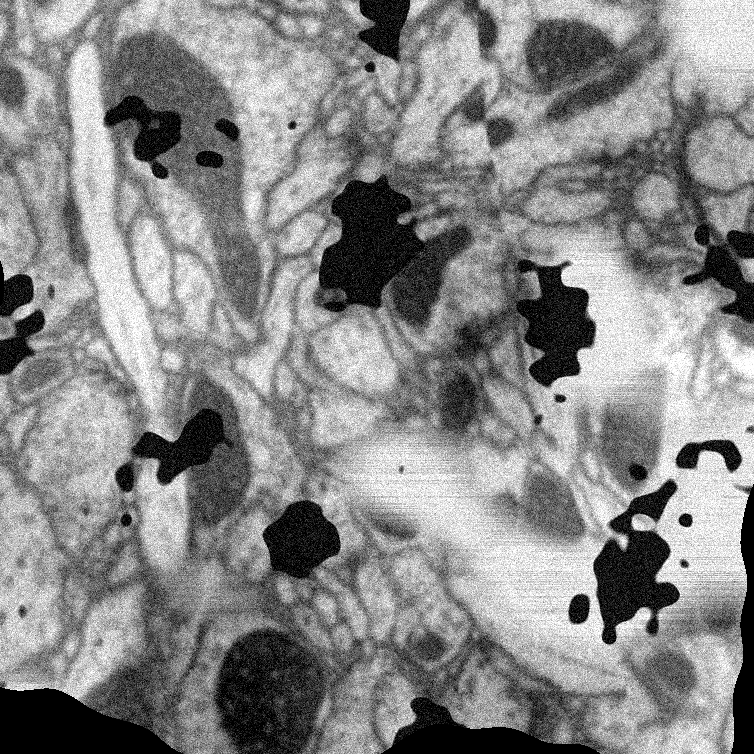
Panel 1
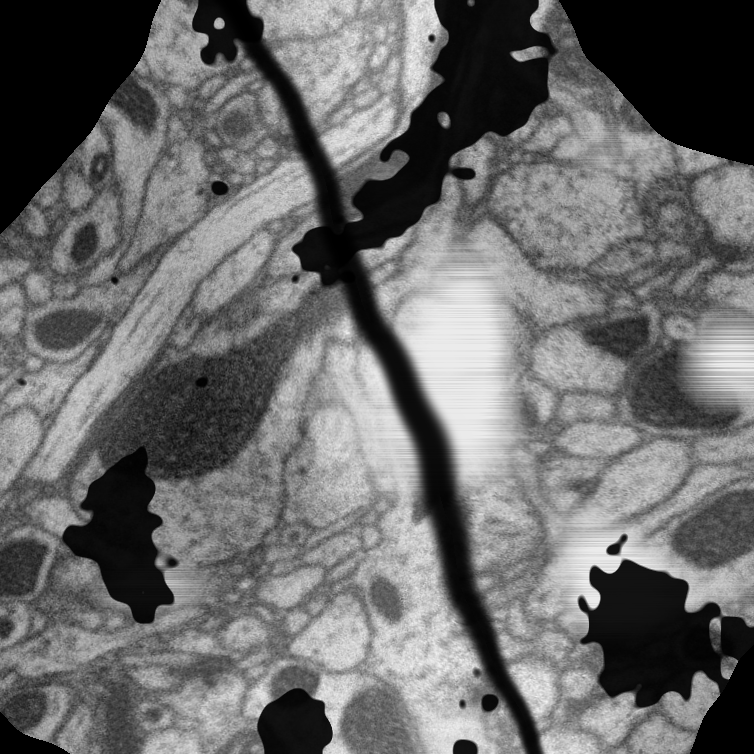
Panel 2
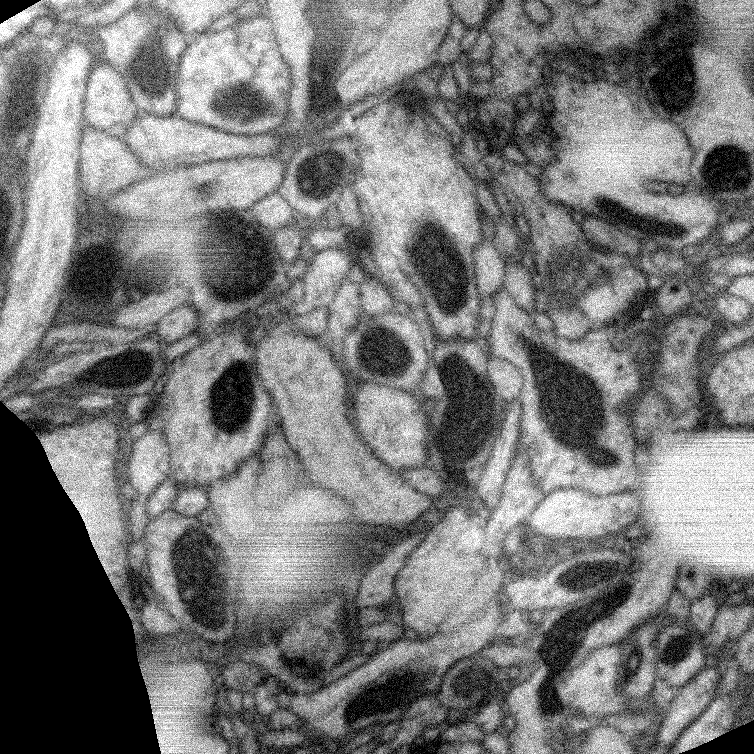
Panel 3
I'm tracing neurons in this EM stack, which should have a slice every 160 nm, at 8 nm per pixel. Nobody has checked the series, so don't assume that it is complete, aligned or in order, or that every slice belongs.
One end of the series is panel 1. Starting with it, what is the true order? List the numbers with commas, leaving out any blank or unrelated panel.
1, 2, 3

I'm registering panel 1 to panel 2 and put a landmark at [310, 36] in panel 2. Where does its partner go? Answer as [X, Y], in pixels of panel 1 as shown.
[44, 504]

